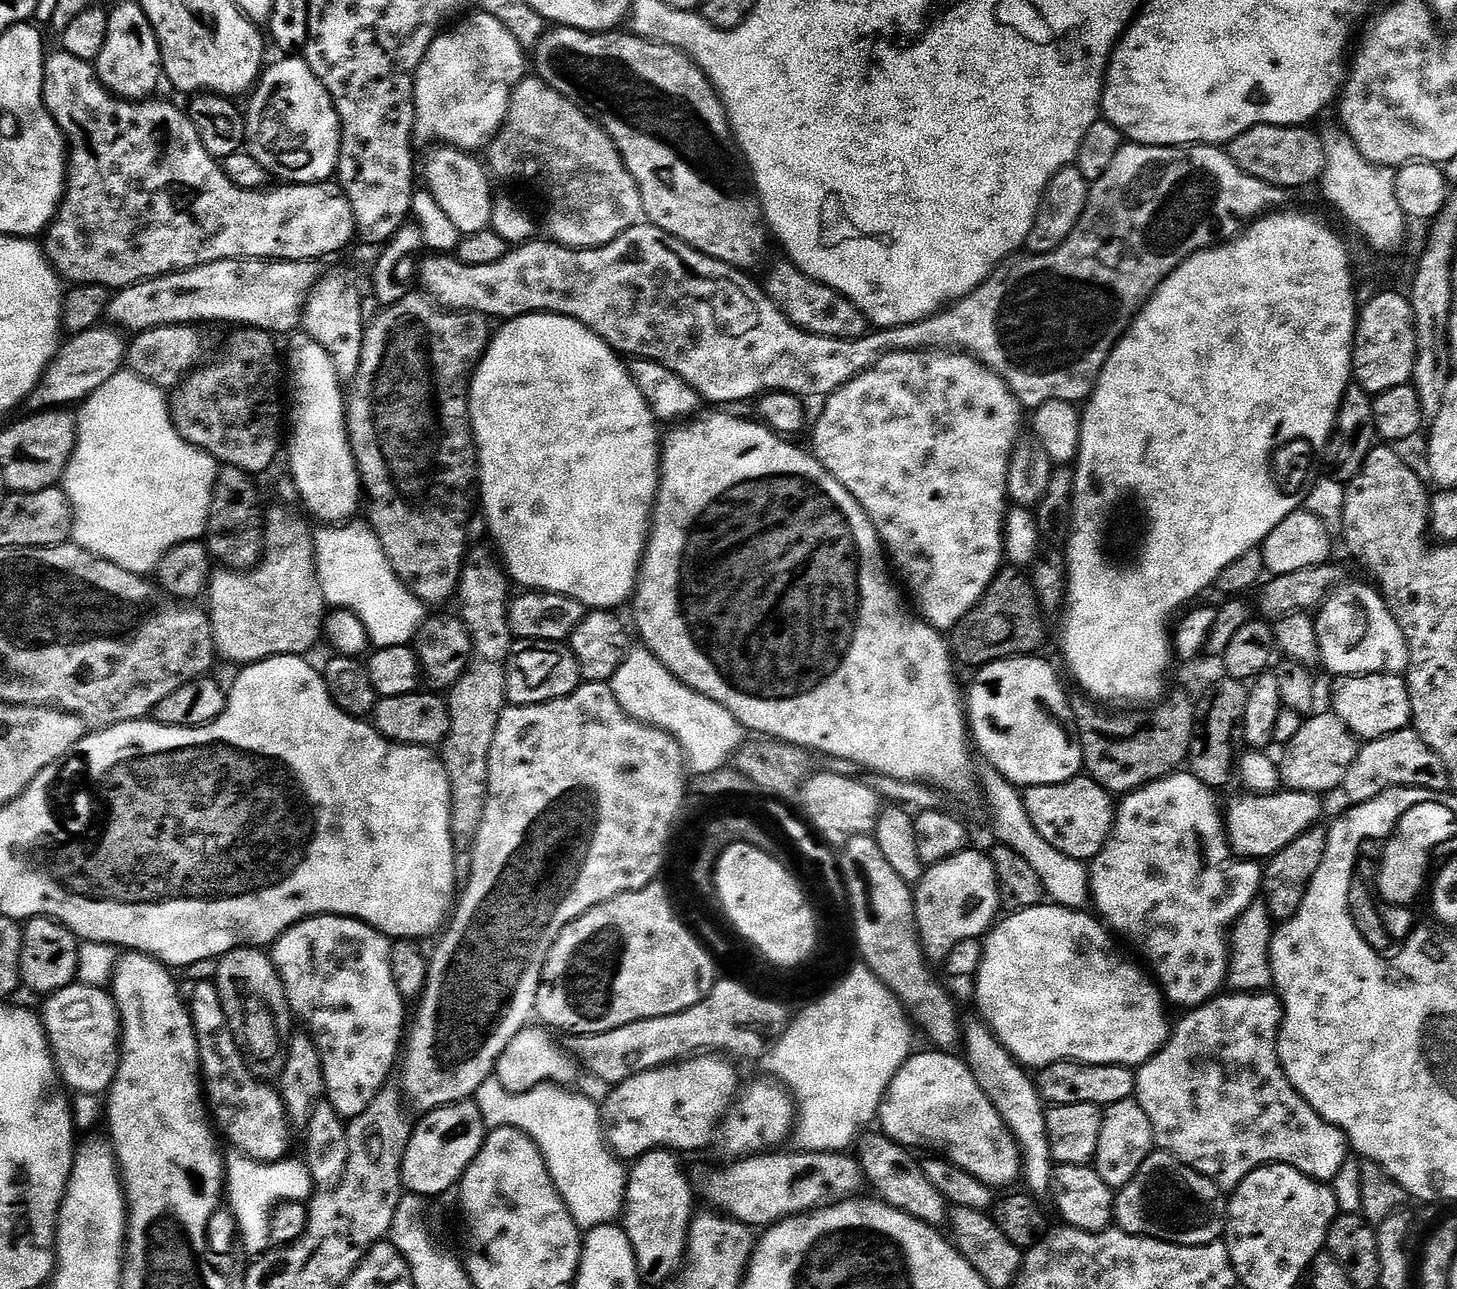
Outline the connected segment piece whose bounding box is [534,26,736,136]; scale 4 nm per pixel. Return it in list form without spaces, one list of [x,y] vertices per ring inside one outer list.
[[[553,27],[540,41],[534,52],[534,55],[536,55],[534,68],[539,79],[544,81],[546,78],[546,62],[550,62],[562,50],[574,50],[574,52],[582,52],[582,54],[598,56],[598,58],[616,58],[618,64],[628,62],[632,68],[636,68],[638,72],[642,72],[650,80],[662,84],[664,88],[668,88],[668,90],[684,96],[692,104],[696,104],[700,108],[702,116],[708,118],[722,136],[736,136],[731,122],[728,121],[728,112],[724,108],[724,101],[721,100],[715,88],[708,81],[708,75],[689,56],[685,56],[676,48],[668,47],[663,42],[653,42],[648,38],[643,40],[640,36],[616,35],[620,34],[597,34],[595,32],[583,32],[577,28]]]

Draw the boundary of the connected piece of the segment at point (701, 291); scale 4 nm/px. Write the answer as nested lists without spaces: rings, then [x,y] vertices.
[[[641,223],[639,228],[631,228],[625,236],[620,236],[613,244],[605,248],[565,248],[563,244],[549,242],[540,244],[532,242],[527,246],[517,247],[511,251],[505,260],[490,266],[470,266],[464,264],[458,258],[451,259],[450,270],[446,272],[446,302],[443,307],[453,313],[478,312],[482,316],[495,318],[501,316],[504,322],[511,322],[522,316],[534,316],[537,312],[555,312],[557,316],[569,316],[578,322],[582,322],[594,334],[598,334],[610,347],[616,349],[617,353],[628,358],[639,358],[652,360],[655,364],[666,366],[674,370],[705,401],[716,404],[740,404],[743,400],[752,400],[755,396],[767,397],[769,394],[778,392],[789,392],[791,396],[809,398],[808,396],[821,396],[827,398],[834,392],[840,391],[844,385],[852,380],[852,372],[868,360],[864,356],[864,348],[848,348],[849,340],[831,340],[825,336],[815,336],[813,332],[803,332],[785,318],[784,313],[777,308],[763,287],[760,288],[751,280],[751,275],[745,274],[741,269],[732,268],[726,262],[710,258],[698,250],[694,250],[686,242],[666,234],[666,230],[653,226],[651,223]]]

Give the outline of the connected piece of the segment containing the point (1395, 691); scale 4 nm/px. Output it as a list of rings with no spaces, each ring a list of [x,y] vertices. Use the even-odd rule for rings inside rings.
[[[1400,674],[1378,676],[1350,676],[1336,692],[1335,715],[1346,722],[1346,726],[1361,741],[1380,740],[1403,732],[1413,723],[1412,693],[1408,681]]]

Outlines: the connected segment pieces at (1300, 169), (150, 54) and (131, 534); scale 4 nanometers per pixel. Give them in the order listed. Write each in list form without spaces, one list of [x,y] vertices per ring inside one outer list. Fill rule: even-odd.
[[[1267,124],[1240,136],[1231,145],[1230,155],[1243,172],[1276,188],[1308,188],[1323,177],[1328,167],[1328,158],[1319,135],[1308,131],[1312,130],[1304,126],[1279,128]]]
[[[139,3],[120,4],[111,9],[108,18],[108,38],[99,60],[95,61],[96,73],[104,87],[113,96],[129,102],[144,102],[160,88],[164,76],[164,56],[154,26],[146,18]]]
[[[122,370],[112,379],[111,384],[105,388],[99,388],[93,396],[83,401],[84,420],[82,416],[80,439],[76,449],[76,455],[70,465],[70,475],[66,480],[66,491],[72,499],[72,511],[76,513],[76,531],[74,540],[79,547],[85,548],[95,556],[101,556],[103,560],[114,562],[114,566],[122,566],[122,570],[137,574],[152,574],[160,567],[161,560],[173,548],[180,544],[191,544],[199,541],[209,531],[210,521],[214,511],[214,497],[216,492],[216,479],[222,471],[221,465],[209,452],[195,448],[193,444],[187,444],[178,434],[178,430],[172,424],[170,400],[165,389],[157,388],[149,384],[141,376],[135,376],[131,370]]]

